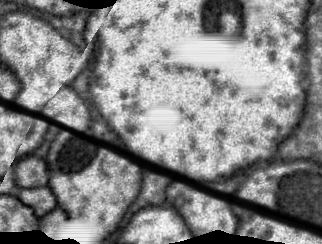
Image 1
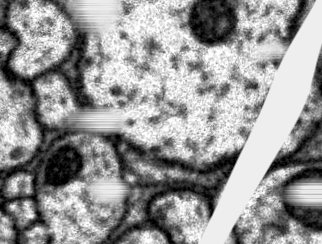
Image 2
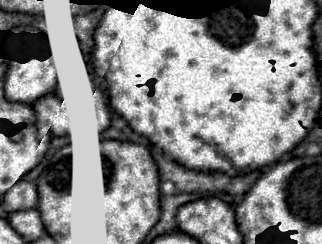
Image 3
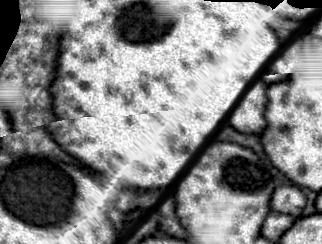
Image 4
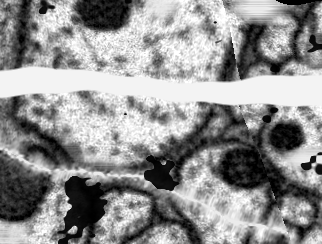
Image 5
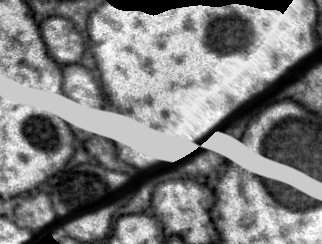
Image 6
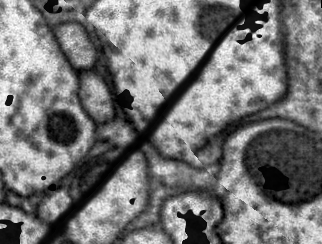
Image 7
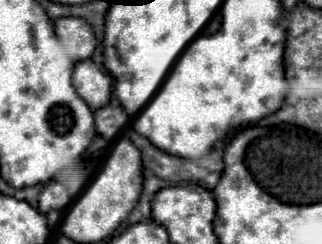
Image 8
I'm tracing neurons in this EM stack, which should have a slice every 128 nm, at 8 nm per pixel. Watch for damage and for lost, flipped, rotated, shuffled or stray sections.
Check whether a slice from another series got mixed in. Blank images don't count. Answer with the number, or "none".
none

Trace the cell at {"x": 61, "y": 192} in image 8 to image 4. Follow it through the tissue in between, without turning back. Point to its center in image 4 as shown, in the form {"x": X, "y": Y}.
{"x": 287, "y": 200}

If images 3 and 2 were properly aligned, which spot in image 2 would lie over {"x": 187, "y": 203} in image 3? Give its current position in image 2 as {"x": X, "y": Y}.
{"x": 158, "y": 194}

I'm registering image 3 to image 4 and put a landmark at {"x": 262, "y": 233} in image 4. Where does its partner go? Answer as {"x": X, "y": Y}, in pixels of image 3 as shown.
{"x": 45, "y": 230}

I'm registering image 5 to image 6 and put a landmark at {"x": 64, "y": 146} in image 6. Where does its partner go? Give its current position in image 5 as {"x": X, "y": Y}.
{"x": 263, "y": 144}

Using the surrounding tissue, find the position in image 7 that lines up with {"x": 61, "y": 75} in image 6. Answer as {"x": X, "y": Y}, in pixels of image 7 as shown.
{"x": 74, "y": 87}

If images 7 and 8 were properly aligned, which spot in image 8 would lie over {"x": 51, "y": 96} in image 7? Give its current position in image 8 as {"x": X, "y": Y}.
{"x": 48, "y": 91}

